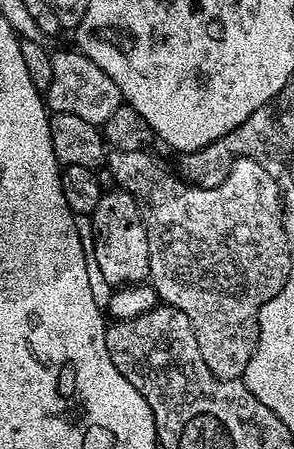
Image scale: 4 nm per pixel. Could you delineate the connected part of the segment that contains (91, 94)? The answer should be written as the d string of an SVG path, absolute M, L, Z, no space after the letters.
M51 52L53 62L53 78L51 85L45 89L45 103L52 113L64 112L77 114L77 118L85 118L85 122L102 126L104 122L124 104L123 95L117 86L114 76L106 67L103 68L95 60L82 56L79 52Z

